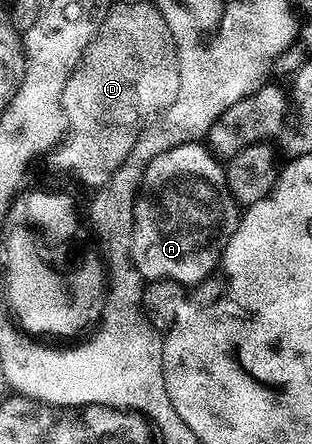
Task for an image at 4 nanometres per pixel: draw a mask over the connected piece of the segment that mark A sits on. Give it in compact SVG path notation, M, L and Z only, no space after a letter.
M204 142L184 143L175 149L167 149L167 153L159 153L159 157L147 165L137 199L133 202L133 236L129 254L133 256L142 280L170 279L192 289L208 279L218 270L227 241L231 241L241 222L241 212L242 208L227 185L222 160Z

